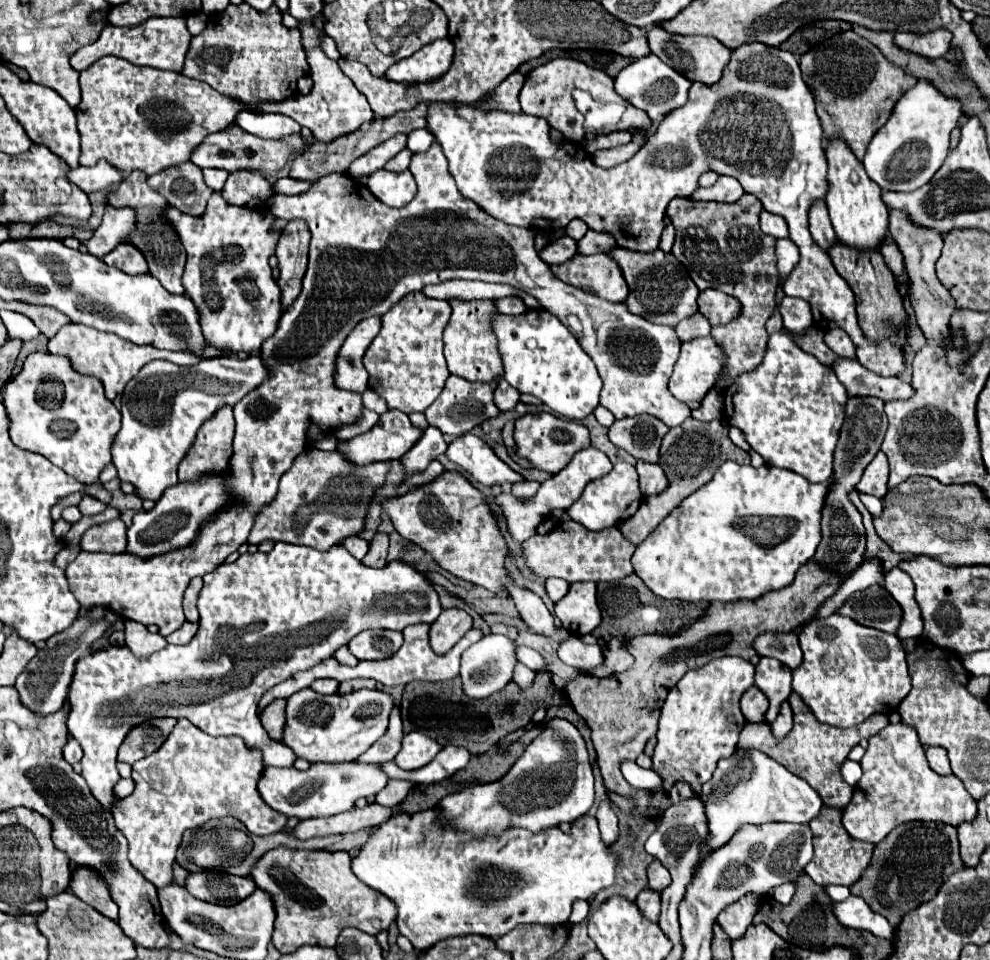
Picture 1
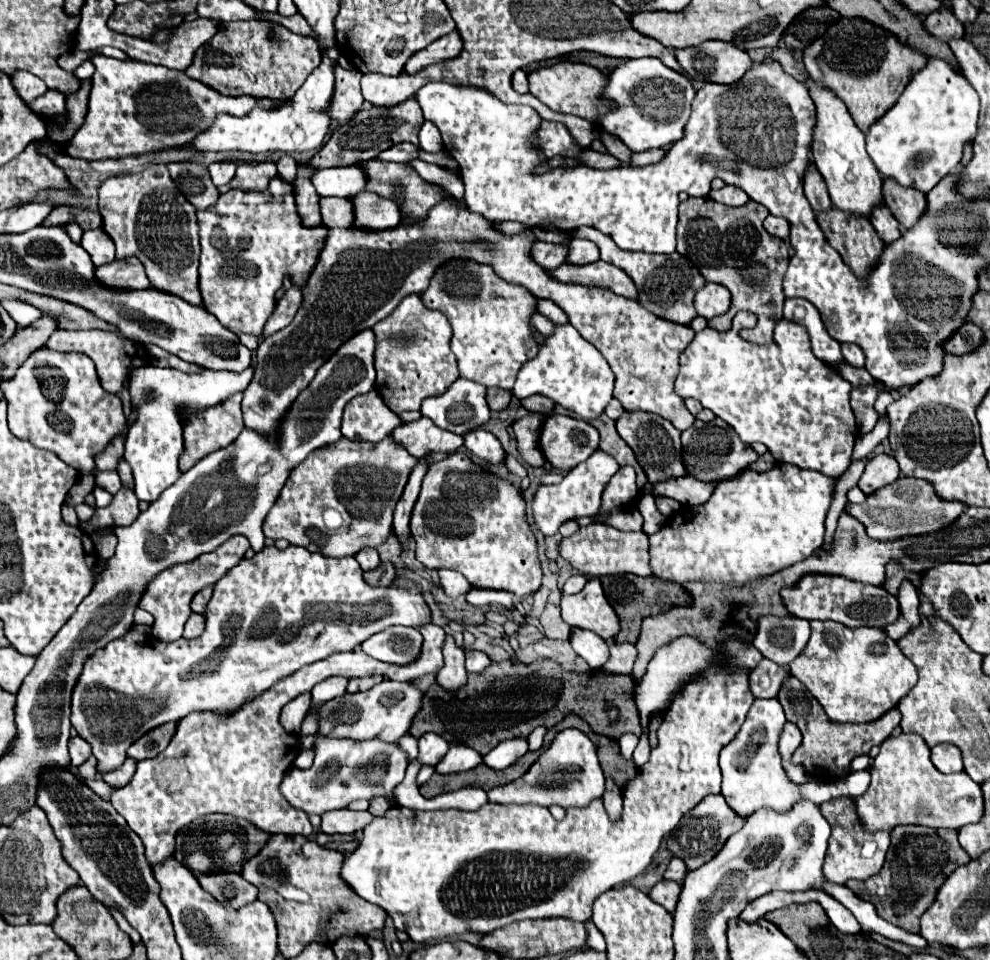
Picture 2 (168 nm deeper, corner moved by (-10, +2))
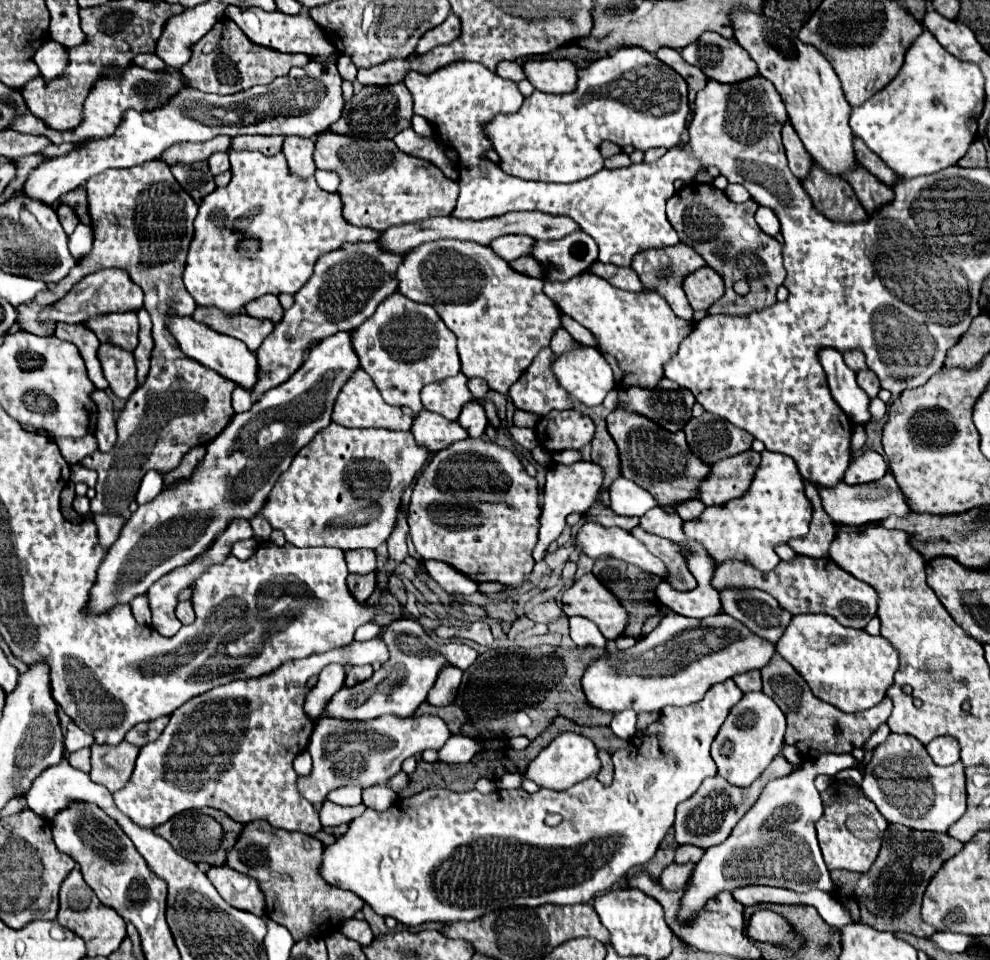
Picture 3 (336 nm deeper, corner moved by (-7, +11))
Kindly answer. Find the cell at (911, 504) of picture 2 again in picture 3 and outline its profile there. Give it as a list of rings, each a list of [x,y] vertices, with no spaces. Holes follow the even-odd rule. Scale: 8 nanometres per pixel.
[[[887,474],[881,480],[871,482],[871,484],[849,486],[845,482],[839,482],[831,488],[823,488],[821,484],[817,488],[819,488],[823,510],[837,526],[861,526],[861,524],[867,524],[871,520],[885,520],[885,518],[889,518],[889,514],[893,514],[893,516],[911,514],[911,510],[905,502],[905,496],[899,490],[893,474]]]

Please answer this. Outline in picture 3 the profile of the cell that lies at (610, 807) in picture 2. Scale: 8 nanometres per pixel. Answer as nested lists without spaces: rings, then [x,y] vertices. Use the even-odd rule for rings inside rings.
[[[599,750],[599,760],[601,760],[601,770],[597,774],[597,780],[605,786],[611,784],[613,780],[613,762],[611,762],[611,754],[607,750]]]

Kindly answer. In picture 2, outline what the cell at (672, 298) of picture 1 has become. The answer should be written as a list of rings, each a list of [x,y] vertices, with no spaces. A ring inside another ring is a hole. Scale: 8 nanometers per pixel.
[[[580,227],[574,231],[574,235],[594,241],[600,249],[602,261],[624,269],[638,287],[638,303],[642,303],[642,307],[646,307],[656,317],[688,325],[698,315],[694,309],[694,297],[696,297],[696,291],[700,289],[700,285],[706,281],[700,275],[700,271],[680,253],[648,255],[648,253],[624,251],[624,249],[618,249],[618,245],[614,245],[610,241],[610,237],[606,237],[604,233],[598,233],[598,229],[590,229],[590,227]]]

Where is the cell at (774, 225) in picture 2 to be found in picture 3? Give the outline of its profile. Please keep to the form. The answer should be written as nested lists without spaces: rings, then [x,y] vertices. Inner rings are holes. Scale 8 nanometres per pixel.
[[[761,206],[761,208],[755,212],[755,220],[757,220],[759,228],[761,228],[765,234],[777,236],[777,232],[779,232],[779,220],[777,220],[777,216],[775,216],[775,212],[773,212],[771,208],[763,208],[763,206]]]

